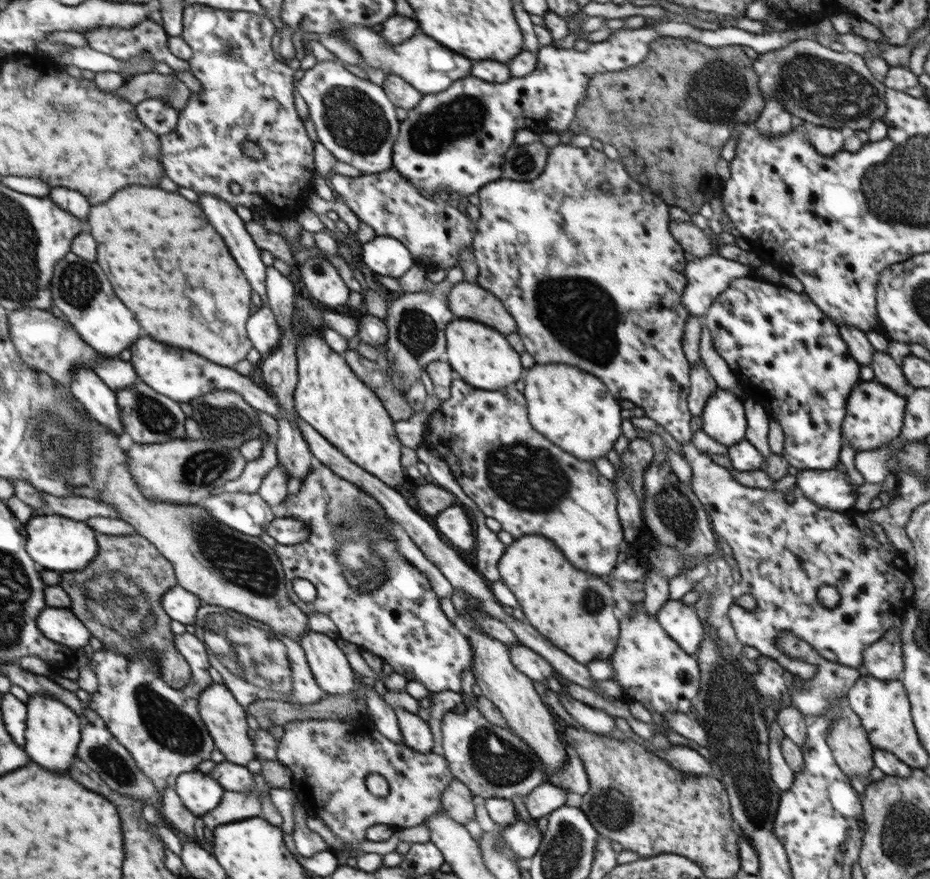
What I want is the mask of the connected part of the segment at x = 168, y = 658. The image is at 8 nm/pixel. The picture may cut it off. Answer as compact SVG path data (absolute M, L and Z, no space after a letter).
M99 533L98 543L100 554L96 555L92 566L80 572L64 572L60 576L60 586L72 598L70 610L80 614L81 622L88 626L88 631L96 634L106 651L114 651L124 657L152 651L164 683L182 692L191 681L191 668L174 646L171 616L161 603L168 590L178 584L174 564L138 533L124 536Z

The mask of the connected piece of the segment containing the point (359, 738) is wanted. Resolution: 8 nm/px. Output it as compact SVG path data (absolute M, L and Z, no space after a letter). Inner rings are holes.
M368 713L343 720L293 720L283 726L284 736L278 741L277 760L290 770L293 786L305 803L305 812L312 818L320 818L335 835L350 845L347 850L332 848L336 856L343 851L359 850L359 842L366 839L371 826L386 824L406 829L422 824L431 814L442 810L443 790L454 780L448 761L442 755L414 751L404 743L382 736L374 726ZM372 773L378 773L388 781L386 798L372 796L367 789L365 778Z

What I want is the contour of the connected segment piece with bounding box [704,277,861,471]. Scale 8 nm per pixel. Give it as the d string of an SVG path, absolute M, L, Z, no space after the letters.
M750 277L735 279L730 282L728 288L724 289L710 305L708 312L704 316L704 323L709 328L712 335L713 344L717 353L728 363L736 376L740 391L744 397L753 398L760 402L765 408L766 414L771 420L778 421L785 432L785 441L782 454L789 462L789 466L794 466L799 471L803 470L832 470L836 468L839 461L839 452L842 448L842 425L846 417L846 407L848 397L860 379L861 364L849 353L847 344L840 336L837 324L827 315L814 301L805 293L796 293L782 284L769 283L758 277L758 280Z

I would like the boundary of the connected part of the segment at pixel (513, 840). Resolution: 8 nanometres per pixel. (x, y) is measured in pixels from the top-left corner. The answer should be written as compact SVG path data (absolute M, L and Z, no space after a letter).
M521 819L512 825L506 825L503 837L519 858L533 857L543 839L536 821L530 824Z

